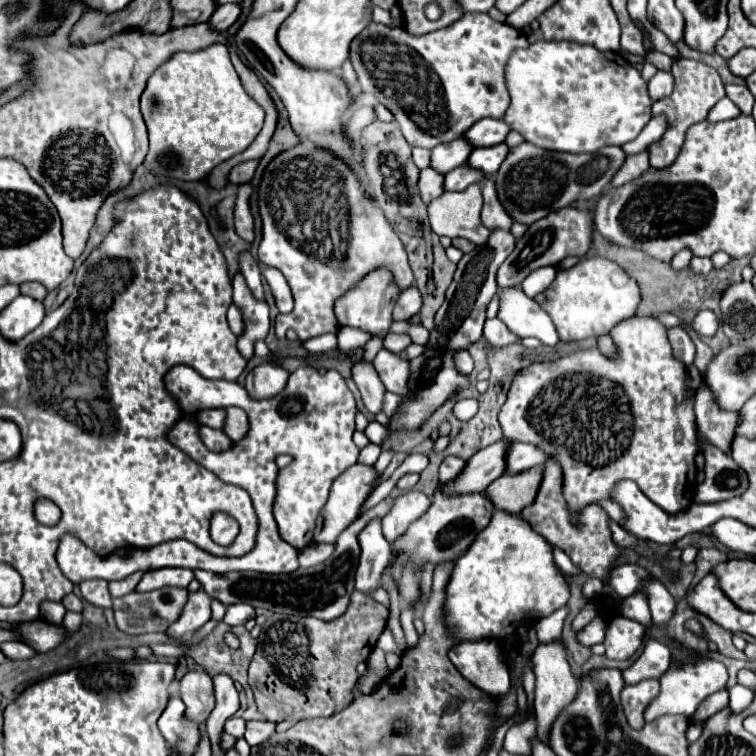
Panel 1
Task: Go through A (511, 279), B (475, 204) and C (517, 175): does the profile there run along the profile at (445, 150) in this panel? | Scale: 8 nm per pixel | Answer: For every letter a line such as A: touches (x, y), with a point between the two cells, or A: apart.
A: apart
B: apart
C: apart

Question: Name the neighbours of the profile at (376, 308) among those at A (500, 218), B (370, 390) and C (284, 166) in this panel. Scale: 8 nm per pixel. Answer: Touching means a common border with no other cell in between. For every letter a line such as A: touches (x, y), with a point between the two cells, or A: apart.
A: apart
B: apart
C: touches (358, 284)

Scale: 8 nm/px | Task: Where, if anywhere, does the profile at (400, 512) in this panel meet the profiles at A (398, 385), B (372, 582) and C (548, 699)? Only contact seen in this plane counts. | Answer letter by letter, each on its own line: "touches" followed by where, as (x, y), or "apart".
A: apart
B: touches (382, 533)
C: apart

